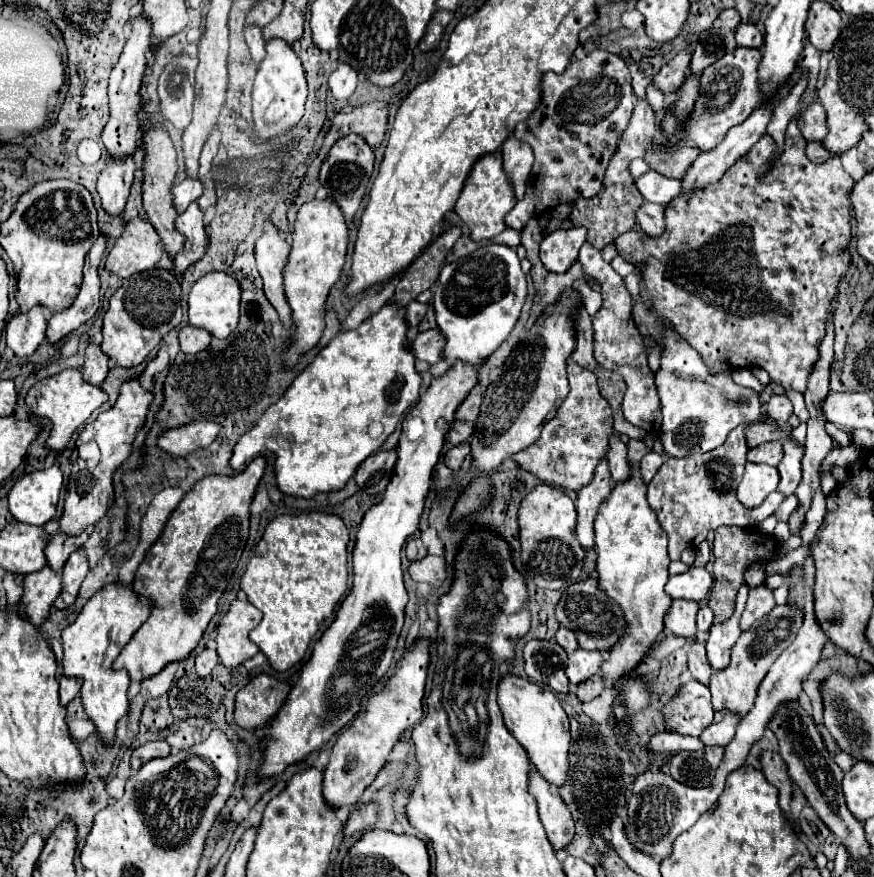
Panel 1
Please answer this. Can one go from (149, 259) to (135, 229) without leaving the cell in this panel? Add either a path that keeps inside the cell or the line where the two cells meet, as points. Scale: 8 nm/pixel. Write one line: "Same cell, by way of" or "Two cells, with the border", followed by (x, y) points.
Same cell, by way of (143, 244)

